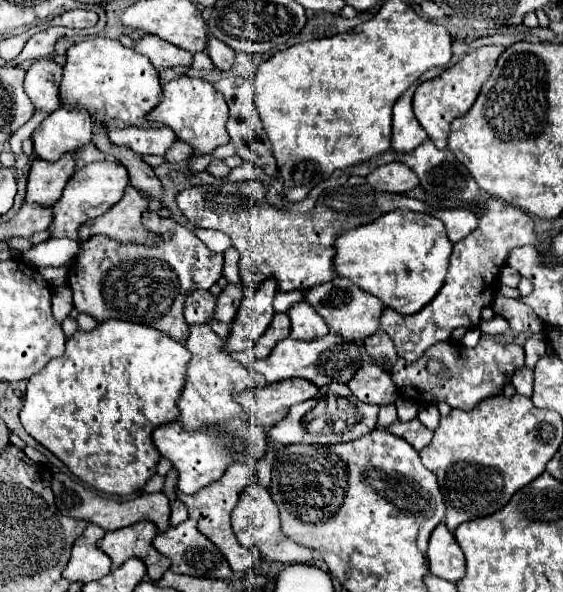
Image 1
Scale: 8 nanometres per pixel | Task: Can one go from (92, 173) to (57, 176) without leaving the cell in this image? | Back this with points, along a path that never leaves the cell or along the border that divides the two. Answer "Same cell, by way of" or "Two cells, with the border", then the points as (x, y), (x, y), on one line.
Two cells, with the border (51, 206), (54, 205), (62, 197), (64, 188), (66, 187), (68, 180), (74, 175), (74, 172)

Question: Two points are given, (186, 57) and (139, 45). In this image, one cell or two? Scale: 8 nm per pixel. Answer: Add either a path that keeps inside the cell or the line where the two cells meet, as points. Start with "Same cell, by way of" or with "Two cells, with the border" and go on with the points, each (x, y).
Same cell, by way of (163, 53)

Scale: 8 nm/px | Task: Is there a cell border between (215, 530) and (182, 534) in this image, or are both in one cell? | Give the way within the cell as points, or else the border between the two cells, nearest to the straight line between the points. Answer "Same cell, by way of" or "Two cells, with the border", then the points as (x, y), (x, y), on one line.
Two cells, with the border (189, 517), (196, 521), (196, 528), (206, 538), (209, 538), (226, 557), (230, 568), (235, 572), (235, 577)

